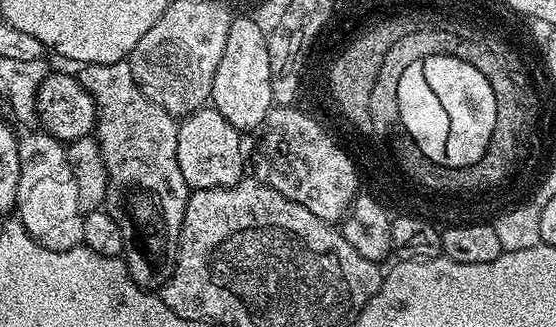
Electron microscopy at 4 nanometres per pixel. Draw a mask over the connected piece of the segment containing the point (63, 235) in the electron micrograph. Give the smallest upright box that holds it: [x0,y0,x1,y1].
[16,128,83,251]

